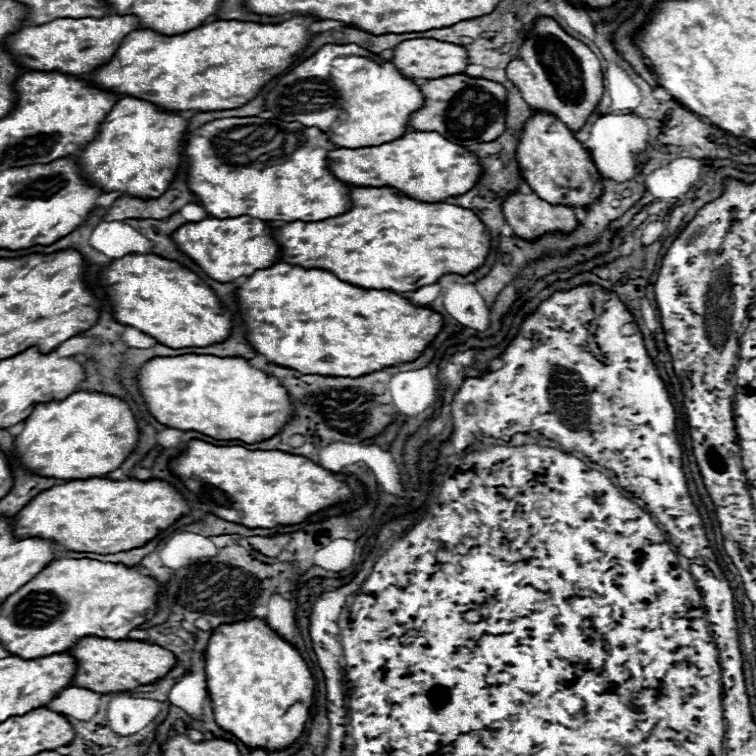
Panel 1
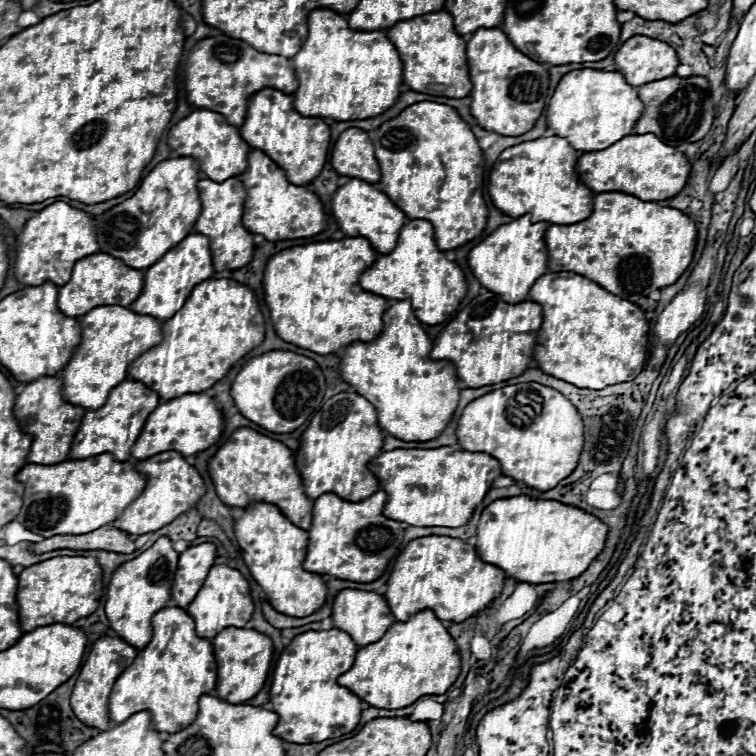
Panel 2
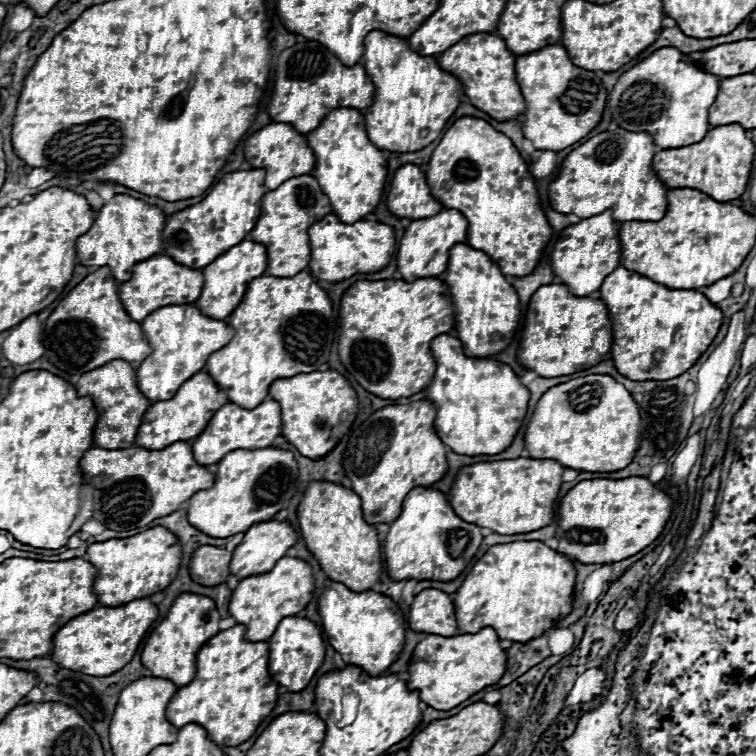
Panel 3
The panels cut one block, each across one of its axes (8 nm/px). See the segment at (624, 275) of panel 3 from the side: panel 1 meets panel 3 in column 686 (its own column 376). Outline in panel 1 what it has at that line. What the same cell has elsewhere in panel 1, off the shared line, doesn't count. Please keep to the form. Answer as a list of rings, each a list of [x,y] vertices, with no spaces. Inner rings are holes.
[[[278,262],[270,268],[256,270],[244,284],[234,290],[238,302],[240,318],[246,330],[250,346],[266,356],[268,362],[298,370],[302,374],[320,376],[362,376],[386,366],[396,366],[400,362],[416,360],[422,350],[434,340],[442,328],[442,316],[430,308],[414,306],[406,298],[390,290],[364,290],[342,282],[338,276],[326,270],[304,270],[300,266],[290,266]]]

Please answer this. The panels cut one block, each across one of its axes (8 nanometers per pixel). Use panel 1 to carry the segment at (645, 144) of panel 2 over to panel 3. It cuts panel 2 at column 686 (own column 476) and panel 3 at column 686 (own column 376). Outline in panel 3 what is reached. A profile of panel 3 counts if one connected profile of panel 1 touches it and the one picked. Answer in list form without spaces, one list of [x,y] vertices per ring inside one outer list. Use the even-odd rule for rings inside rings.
[[[738,124],[712,128],[700,142],[682,148],[660,150],[652,158],[652,170],[668,188],[696,188],[718,202],[738,198],[750,178],[754,160],[754,142]]]

